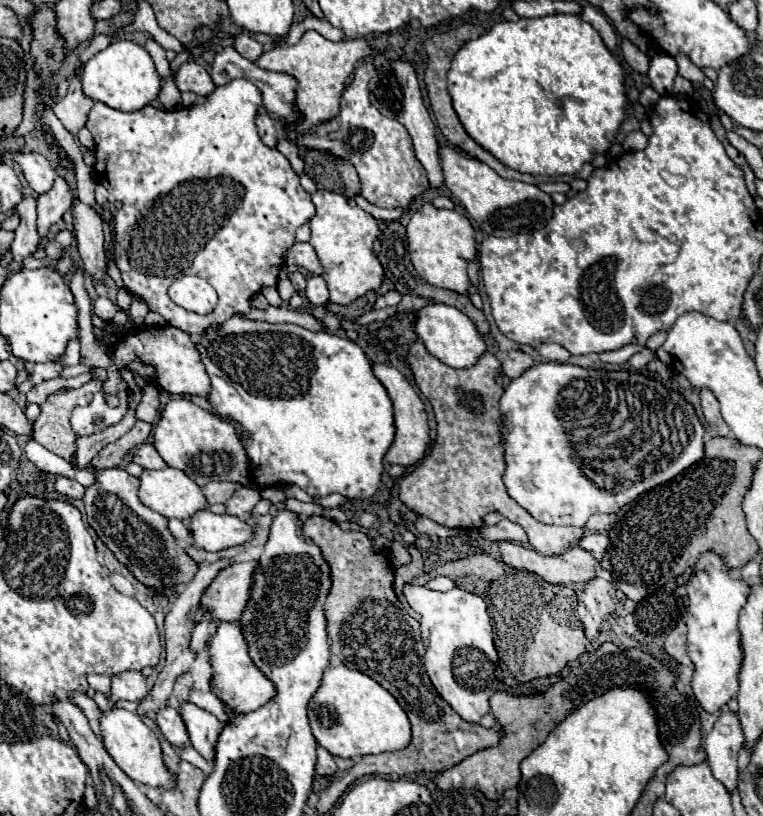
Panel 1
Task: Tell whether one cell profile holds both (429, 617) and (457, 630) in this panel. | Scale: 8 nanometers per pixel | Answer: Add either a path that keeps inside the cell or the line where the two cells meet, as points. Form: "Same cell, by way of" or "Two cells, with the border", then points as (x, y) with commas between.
Same cell, by way of (446, 617)

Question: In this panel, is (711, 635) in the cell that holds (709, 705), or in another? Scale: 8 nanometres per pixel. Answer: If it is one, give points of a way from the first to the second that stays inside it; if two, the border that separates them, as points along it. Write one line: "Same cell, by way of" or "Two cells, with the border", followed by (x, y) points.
Same cell, by way of (713, 670)

